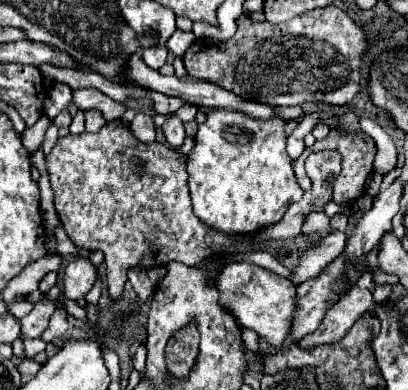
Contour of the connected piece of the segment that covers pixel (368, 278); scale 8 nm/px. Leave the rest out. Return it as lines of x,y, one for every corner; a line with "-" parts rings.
364,272
362,278
334,304
334,308
328,310
328,316
324,316
320,328
300,340
300,346
312,348
316,344
334,344
336,340
342,340
342,336
364,312
376,308
372,296
374,288
376,288
374,274

